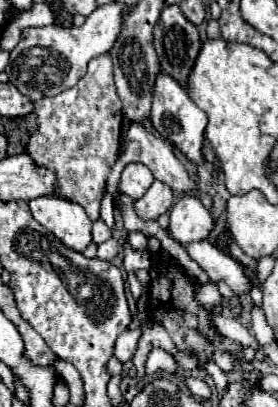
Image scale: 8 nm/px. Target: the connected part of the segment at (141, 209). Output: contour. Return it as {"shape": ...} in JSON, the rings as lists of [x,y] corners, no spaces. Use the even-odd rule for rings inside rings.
{"shape":[[[155,181],[143,197],[135,201],[135,213],[143,221],[157,221],[159,215],[167,213],[169,207],[173,205],[173,191],[169,185]]]}

